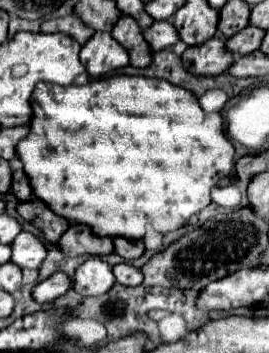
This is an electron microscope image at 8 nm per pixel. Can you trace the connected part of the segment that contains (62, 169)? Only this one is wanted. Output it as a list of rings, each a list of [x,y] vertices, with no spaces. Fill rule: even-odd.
[[[113,76],[113,78],[99,78],[91,80],[85,86],[57,86],[57,84],[47,84],[39,82],[31,94],[31,106],[33,106],[33,116],[29,122],[29,134],[17,144],[17,156],[23,162],[25,174],[29,174],[29,186],[33,190],[33,196],[45,202],[55,214],[63,216],[65,220],[81,222],[91,228],[95,236],[123,236],[123,238],[143,238],[147,226],[153,226],[157,232],[165,234],[171,230],[181,228],[181,224],[207,208],[211,204],[209,192],[211,188],[225,176],[231,174],[233,170],[233,154],[235,148],[231,142],[225,138],[223,132],[223,120],[221,114],[207,114],[201,110],[197,98],[181,88],[173,86],[165,80],[159,78],[145,78],[145,76]]]

